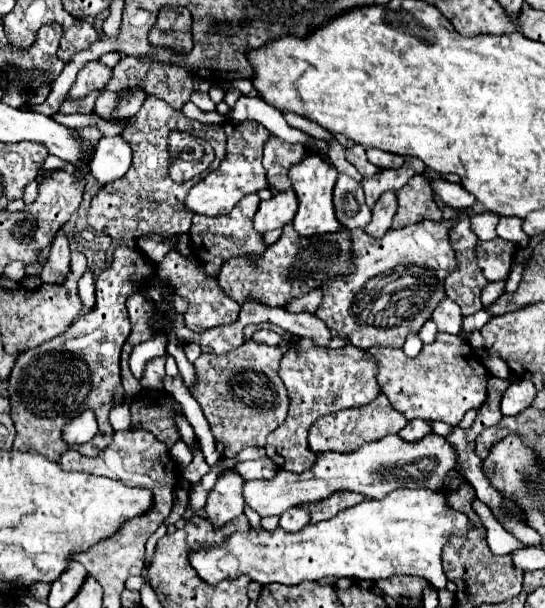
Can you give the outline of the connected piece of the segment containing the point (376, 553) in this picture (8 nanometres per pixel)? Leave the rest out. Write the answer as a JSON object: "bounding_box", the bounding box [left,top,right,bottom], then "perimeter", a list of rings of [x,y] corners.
{"bounding_box":[188,488,472,590],"perimeter":[[[398,488],[398,490],[392,490],[392,494],[388,494],[382,500],[364,500],[352,508],[342,510],[330,520],[308,524],[298,532],[286,532],[280,526],[272,532],[266,528],[250,528],[248,532],[230,534],[224,546],[220,548],[196,550],[196,552],[190,552],[188,558],[196,574],[208,584],[218,584],[222,580],[238,578],[242,574],[264,586],[272,582],[296,586],[304,580],[322,580],[326,576],[380,580],[380,578],[390,578],[396,574],[408,574],[408,576],[420,576],[428,580],[434,588],[444,590],[446,576],[444,576],[444,570],[440,568],[440,550],[452,534],[466,534],[468,530],[472,530],[472,524],[468,522],[466,514],[452,510],[444,502],[442,492]]]}

